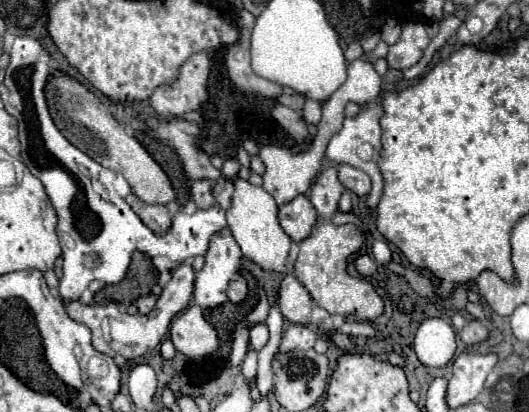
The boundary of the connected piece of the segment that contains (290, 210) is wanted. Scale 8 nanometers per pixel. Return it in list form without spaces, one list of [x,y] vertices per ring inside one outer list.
[[[298,195],[290,203],[282,205],[278,211],[278,221],[284,233],[292,241],[302,241],[310,235],[312,227],[316,225],[316,209],[312,207],[310,199],[306,195]]]

